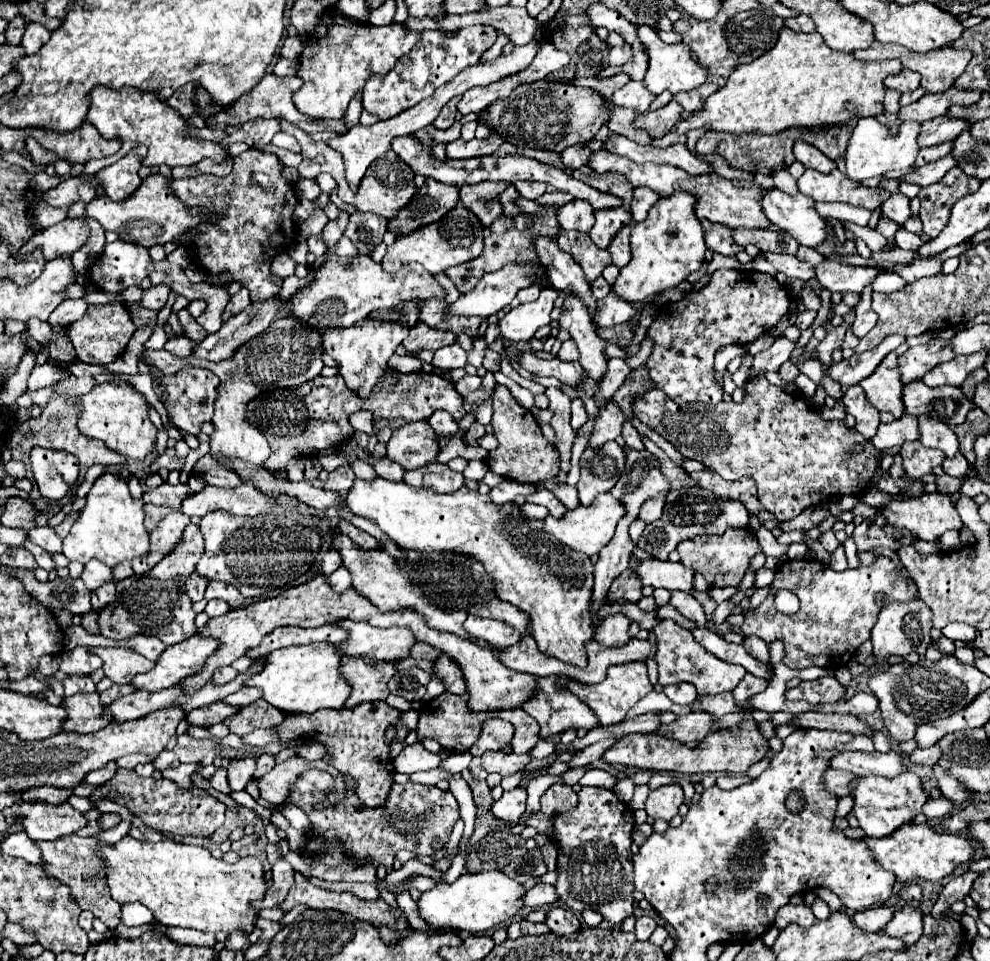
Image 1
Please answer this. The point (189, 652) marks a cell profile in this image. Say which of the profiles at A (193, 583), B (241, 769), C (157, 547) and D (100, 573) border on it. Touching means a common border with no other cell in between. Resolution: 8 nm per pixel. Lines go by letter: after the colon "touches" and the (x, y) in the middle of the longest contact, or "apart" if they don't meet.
A: apart
B: apart
C: apart
D: apart

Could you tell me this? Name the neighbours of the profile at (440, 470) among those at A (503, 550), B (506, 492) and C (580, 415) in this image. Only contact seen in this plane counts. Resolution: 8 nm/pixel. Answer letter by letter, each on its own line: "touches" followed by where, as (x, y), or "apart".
A: touches (431, 489)
B: apart
C: apart

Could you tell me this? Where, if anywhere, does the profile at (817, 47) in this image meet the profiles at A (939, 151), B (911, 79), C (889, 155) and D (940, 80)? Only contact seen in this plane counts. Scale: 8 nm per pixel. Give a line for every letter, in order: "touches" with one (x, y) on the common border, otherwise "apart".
A: apart
B: touches (889, 75)
C: touches (867, 116)
D: touches (878, 60)

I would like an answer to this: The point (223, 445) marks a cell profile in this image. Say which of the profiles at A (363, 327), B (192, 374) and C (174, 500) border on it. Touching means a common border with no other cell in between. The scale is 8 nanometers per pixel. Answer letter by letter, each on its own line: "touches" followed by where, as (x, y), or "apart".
A: touches (322, 342)
B: touches (207, 370)
C: apart

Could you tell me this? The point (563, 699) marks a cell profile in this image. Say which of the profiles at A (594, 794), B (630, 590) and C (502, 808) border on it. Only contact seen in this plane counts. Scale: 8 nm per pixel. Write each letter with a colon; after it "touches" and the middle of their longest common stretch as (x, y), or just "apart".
A: apart
B: apart
C: apart

